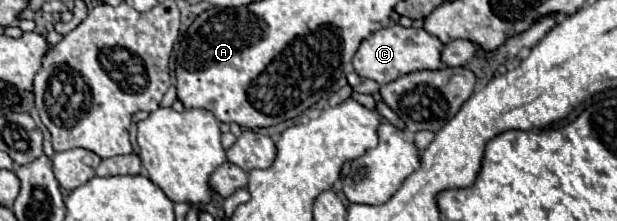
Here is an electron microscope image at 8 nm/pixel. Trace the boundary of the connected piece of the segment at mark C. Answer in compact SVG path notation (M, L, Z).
M391 24L387 28L377 30L375 34L371 34L361 42L357 54L353 56L353 66L361 78L369 78L379 84L385 84L411 72L445 68L441 60L441 52L443 52L441 40L425 32L423 28L403 28L401 24Z

